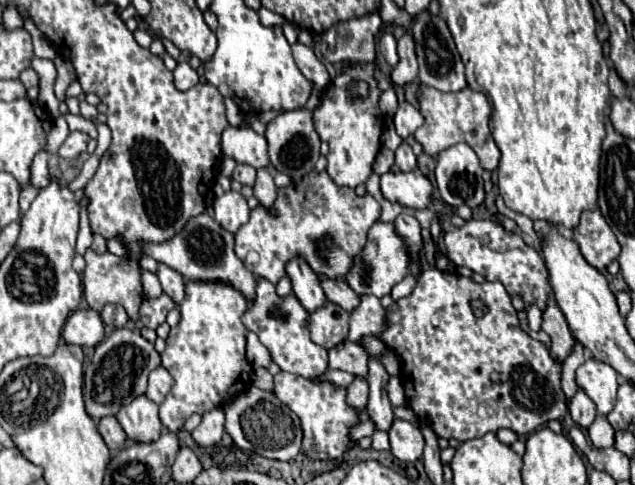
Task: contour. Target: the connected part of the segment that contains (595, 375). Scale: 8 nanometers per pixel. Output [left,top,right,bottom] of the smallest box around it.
[576,359,618,415]

